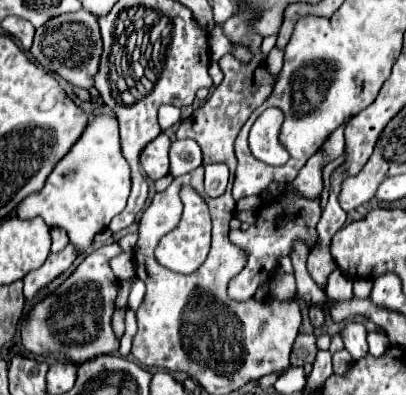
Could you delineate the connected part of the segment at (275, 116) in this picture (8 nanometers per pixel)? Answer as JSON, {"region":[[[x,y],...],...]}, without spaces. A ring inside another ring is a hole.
{"region":[[[278,107],[266,109],[250,129],[250,149],[256,159],[268,165],[281,166],[290,159],[290,153],[280,143],[280,129],[284,113]]]}

